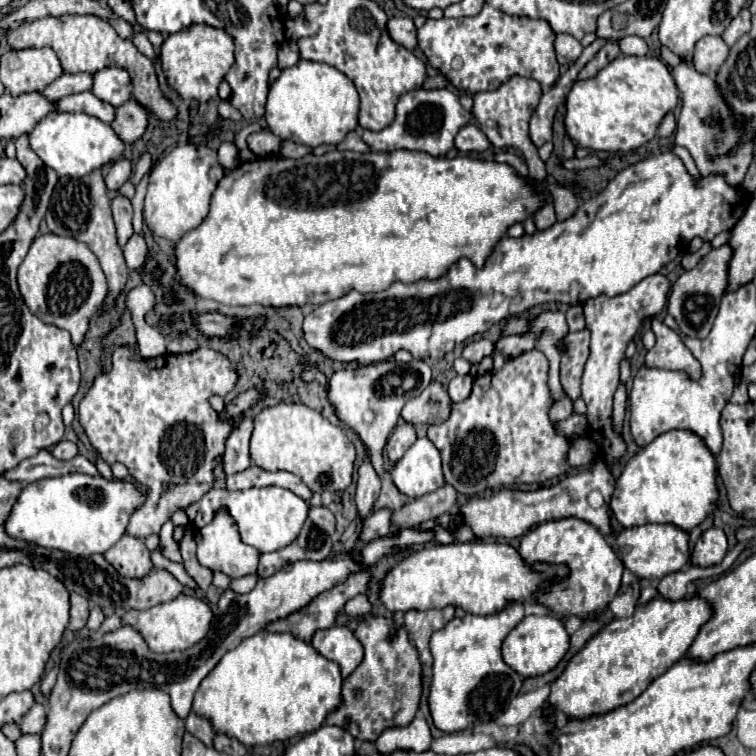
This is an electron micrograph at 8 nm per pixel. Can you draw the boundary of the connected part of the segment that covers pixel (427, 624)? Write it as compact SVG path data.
M446 606L442 610L426 610L426 612L410 610L404 614L404 626L406 626L406 630L418 650L420 662L424 666L432 666L432 654L428 648L432 632L444 628L444 624L450 622L452 618L454 618L454 606Z

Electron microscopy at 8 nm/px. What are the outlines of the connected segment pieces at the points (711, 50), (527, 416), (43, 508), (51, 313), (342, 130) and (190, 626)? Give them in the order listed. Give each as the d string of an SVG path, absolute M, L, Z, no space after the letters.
M704 36L696 42L694 68L706 76L716 76L720 66L728 58L728 46L720 36Z
M530 350L516 358L508 358L498 372L486 372L474 378L472 392L466 400L452 404L448 422L438 426L428 426L428 440L442 454L444 478L456 488L456 492L472 498L486 496L486 490L496 492L502 486L520 486L520 484L544 484L552 478L564 476L570 470L568 450L572 446L570 438L560 434L548 412L554 404L554 398L548 388L548 360L542 352Z
M66 474L26 484L20 492L4 528L16 540L28 540L44 548L56 548L76 556L102 554L126 532L130 514L144 502L144 496L130 482L108 482L102 476Z
M56 234L38 236L32 242L28 256L18 268L18 286L26 306L40 320L58 328L66 328L72 334L72 342L76 346L84 340L90 316L108 294L106 276L92 250L76 238Z
M300 60L298 64L282 70L280 78L270 84L268 100L266 100L266 114L264 120L272 134L280 136L282 140L294 140L306 146L320 146L320 144L340 144L344 136L358 126L358 92L348 76L338 72L330 64Z
M180 594L172 602L158 604L148 610L128 610L122 616L122 624L136 628L144 636L150 650L154 650L154 652L188 650L190 646L194 646L196 642L200 642L208 634L210 620L212 620L210 606L204 604L200 598L188 596L188 594Z

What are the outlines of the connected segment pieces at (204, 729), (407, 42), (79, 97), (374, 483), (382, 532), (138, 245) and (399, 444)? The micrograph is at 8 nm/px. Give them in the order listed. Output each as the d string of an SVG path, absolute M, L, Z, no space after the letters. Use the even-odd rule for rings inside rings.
M190 712L188 718L186 718L186 730L190 734L194 734L198 740L202 740L208 748L212 748L212 740L214 740L216 732L214 732L214 728L212 728L212 724L208 720L204 720L202 716Z
M390 18L388 20L388 34L392 36L392 40L408 50L412 50L416 46L416 26L412 22L412 18Z
M80 92L80 94L64 96L56 102L56 108L60 112L84 112L84 114L100 118L106 124L110 124L114 120L114 106L104 104L92 92Z
M366 458L358 468L358 488L356 488L356 504L362 516L370 514L372 504L378 498L378 492L380 492L380 478L372 468L372 462Z
M382 508L382 510L376 510L372 512L364 522L362 522L362 528L358 532L358 538L362 542L372 542L376 538L382 538L390 532L390 510L388 508Z
M134 234L134 236L124 244L124 258L126 258L128 268L138 270L138 268L142 266L144 258L146 258L146 252L148 252L148 248L146 248L144 238L142 238L140 234Z
M406 422L406 424L396 426L386 442L386 452L388 452L390 462L398 462L404 456L404 452L416 442L416 438L418 436L416 436L416 430L412 424Z

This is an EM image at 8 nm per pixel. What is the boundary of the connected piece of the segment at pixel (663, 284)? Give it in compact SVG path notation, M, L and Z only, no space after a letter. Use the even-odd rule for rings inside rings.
M652 274L638 282L630 292L608 298L608 296L596 296L584 304L584 316L586 316L586 328L592 332L592 342L590 342L590 358L586 362L586 370L582 376L582 398L588 406L588 422L590 422L590 432L598 434L588 434L594 438L600 446L602 452L612 464L616 458L620 458L626 452L622 436L614 434L612 430L612 396L620 384L620 360L624 356L626 346L632 342L636 332L642 326L644 318L656 316L666 308L668 302L668 292L670 292L670 282L662 274Z

